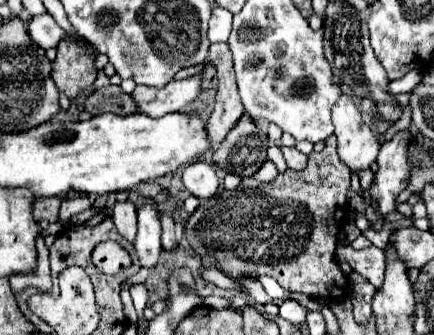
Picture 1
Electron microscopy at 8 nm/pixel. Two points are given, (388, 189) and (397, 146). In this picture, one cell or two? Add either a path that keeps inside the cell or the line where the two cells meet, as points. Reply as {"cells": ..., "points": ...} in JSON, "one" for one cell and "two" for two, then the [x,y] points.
{"cells":"one","points":[[399,168]]}

